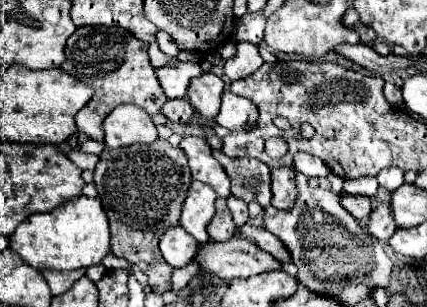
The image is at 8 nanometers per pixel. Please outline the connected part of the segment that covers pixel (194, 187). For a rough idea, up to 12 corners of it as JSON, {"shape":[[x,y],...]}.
{"shape":[[193,181],[181,211],[181,227],[199,243],[209,241],[207,225],[217,195]]}

